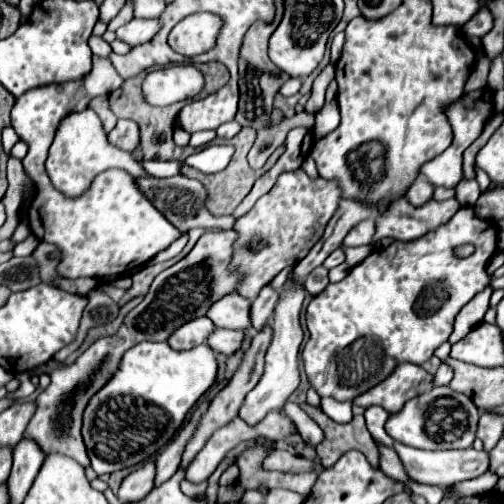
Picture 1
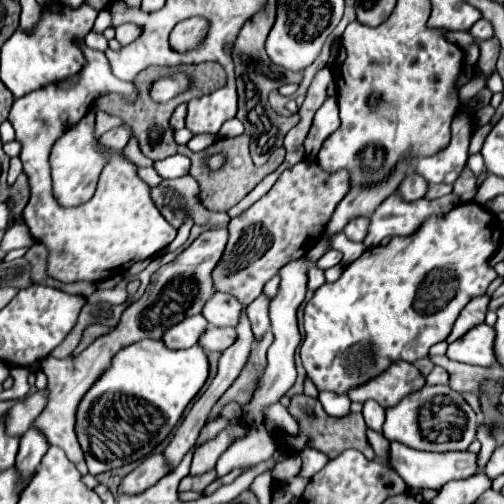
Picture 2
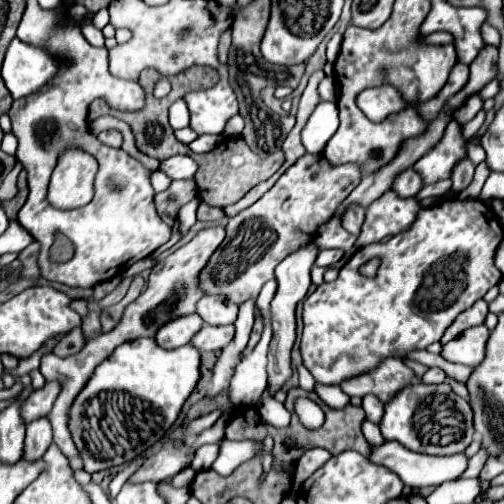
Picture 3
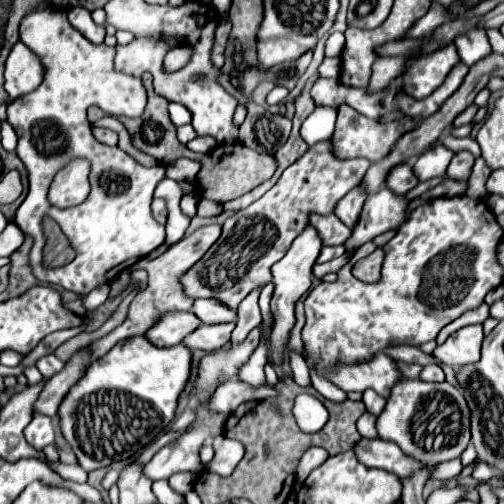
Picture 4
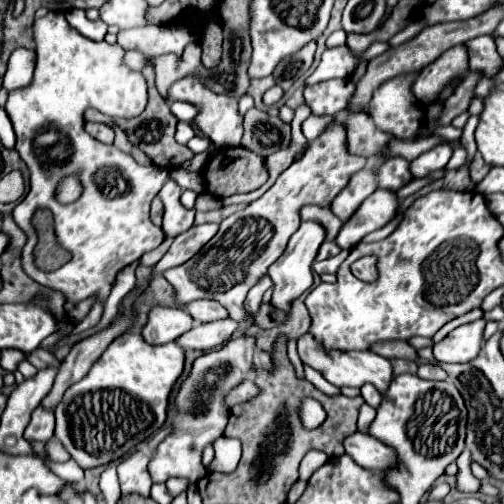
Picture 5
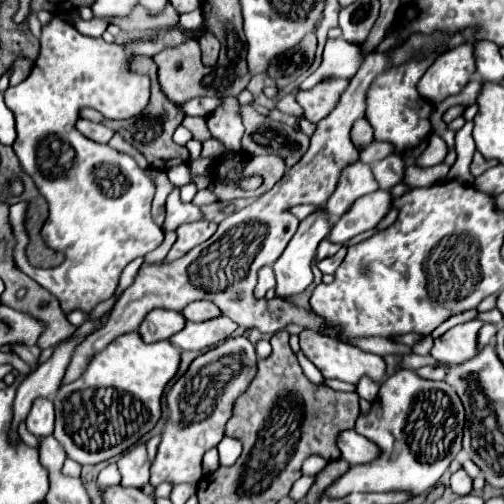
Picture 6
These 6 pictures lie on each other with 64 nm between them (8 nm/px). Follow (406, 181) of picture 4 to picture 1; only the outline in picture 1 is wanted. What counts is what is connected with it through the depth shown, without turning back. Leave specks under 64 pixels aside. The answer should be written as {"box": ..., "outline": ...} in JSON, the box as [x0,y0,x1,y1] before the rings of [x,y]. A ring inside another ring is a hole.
{"box":[408,178,434,206],"outline":[[[420,178],[412,184],[412,188],[408,188],[408,200],[416,206],[422,206],[422,204],[430,202],[432,196],[434,196],[434,186],[426,180],[420,180]]]}

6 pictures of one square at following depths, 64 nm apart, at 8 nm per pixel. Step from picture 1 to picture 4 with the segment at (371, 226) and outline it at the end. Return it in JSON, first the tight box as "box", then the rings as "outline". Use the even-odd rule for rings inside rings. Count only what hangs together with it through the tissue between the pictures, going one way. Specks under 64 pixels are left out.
{"box":[334,188,366,228],"outline":[[[354,188],[348,196],[344,196],[344,200],[340,200],[340,206],[336,206],[336,212],[334,212],[334,214],[336,214],[348,228],[354,228],[356,222],[358,222],[358,218],[360,218],[364,200],[366,200],[366,194],[360,192],[360,188]]]}

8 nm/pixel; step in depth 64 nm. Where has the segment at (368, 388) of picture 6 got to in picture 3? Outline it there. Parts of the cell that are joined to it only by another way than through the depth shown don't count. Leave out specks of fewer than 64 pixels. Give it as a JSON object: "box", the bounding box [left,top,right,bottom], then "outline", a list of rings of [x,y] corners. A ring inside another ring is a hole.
{"box":[362,396,384,424],"outline":[[[364,396],[362,402],[362,410],[366,412],[366,420],[380,424],[382,416],[384,416],[384,404],[380,400],[376,400],[376,396]]]}

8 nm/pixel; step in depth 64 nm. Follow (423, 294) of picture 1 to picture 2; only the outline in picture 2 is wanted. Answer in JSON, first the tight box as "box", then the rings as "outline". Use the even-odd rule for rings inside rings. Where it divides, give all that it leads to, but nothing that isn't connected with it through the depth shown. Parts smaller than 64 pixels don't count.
{"box":[300,202,502,394],"outline":[[[466,202],[466,204],[458,204],[452,212],[448,212],[448,216],[442,216],[442,218],[432,218],[428,224],[424,224],[424,228],[420,228],[420,232],[408,236],[408,238],[392,238],[390,244],[386,246],[376,246],[376,248],[368,248],[356,262],[352,262],[350,266],[346,266],[344,274],[340,276],[340,280],[336,280],[334,284],[324,284],[322,288],[318,288],[312,296],[312,300],[306,304],[304,308],[304,330],[306,330],[306,336],[300,344],[300,358],[302,358],[302,364],[306,368],[306,374],[308,378],[316,384],[316,388],[322,392],[322,390],[328,390],[328,392],[336,392],[336,394],[348,394],[352,388],[358,388],[366,382],[370,382],[372,378],[380,376],[382,372],[386,372],[390,368],[392,362],[398,362],[398,360],[406,360],[406,362],[416,362],[420,358],[426,358],[430,348],[438,342],[444,342],[448,338],[448,334],[452,332],[452,326],[460,314],[460,310],[476,296],[484,294],[488,284],[496,278],[496,272],[494,268],[490,266],[490,258],[496,254],[498,246],[500,246],[500,240],[502,240],[502,226],[498,222],[496,216],[492,216],[492,212],[488,212],[486,208],[478,206],[476,202]]]}

